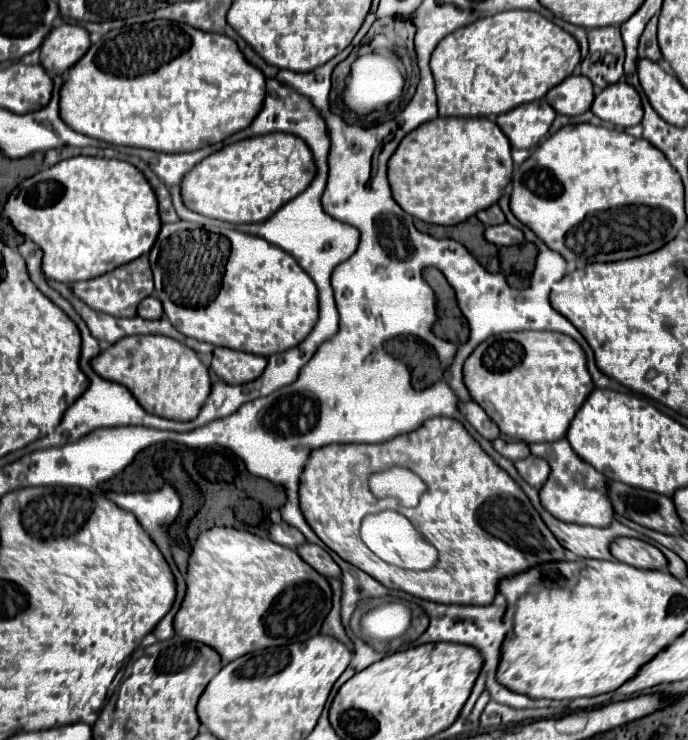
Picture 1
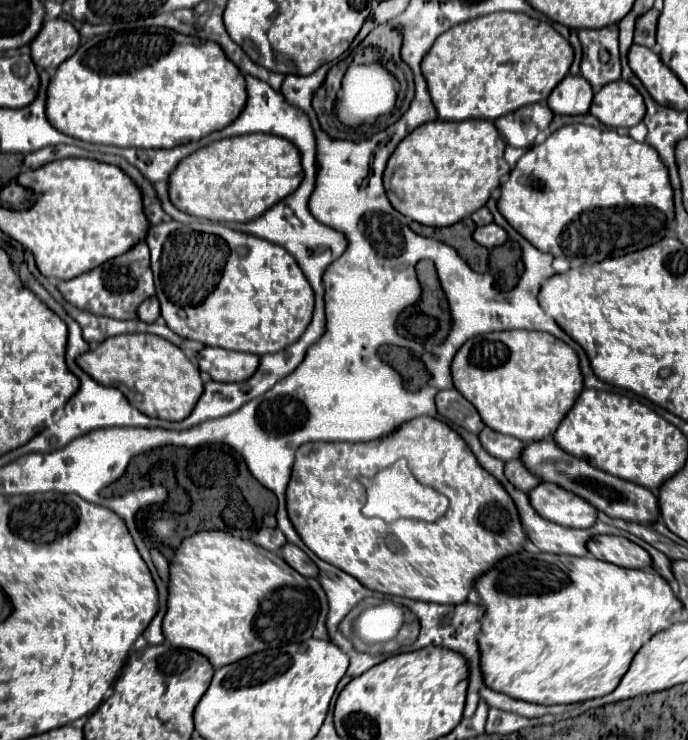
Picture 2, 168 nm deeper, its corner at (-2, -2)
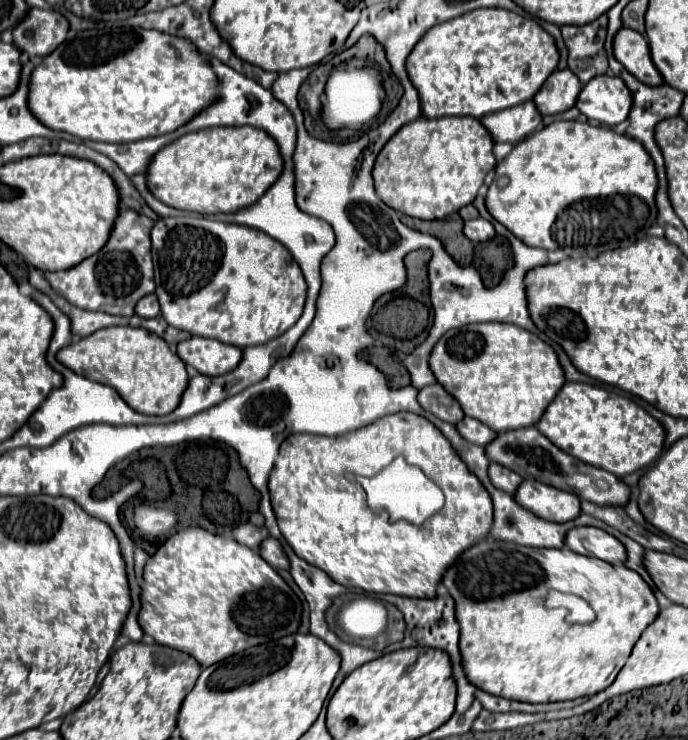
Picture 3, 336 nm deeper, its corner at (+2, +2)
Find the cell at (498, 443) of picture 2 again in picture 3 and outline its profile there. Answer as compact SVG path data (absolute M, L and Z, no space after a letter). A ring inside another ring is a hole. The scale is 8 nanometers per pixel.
M464 416L458 424L456 424L460 436L472 444L478 444L478 446L484 446L488 444L488 440L492 440L496 436L496 432L492 432L488 426L484 426L482 422L478 420L472 420L468 416Z

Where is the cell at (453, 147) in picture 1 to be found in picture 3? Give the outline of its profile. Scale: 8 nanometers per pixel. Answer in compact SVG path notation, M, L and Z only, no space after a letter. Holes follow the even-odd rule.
M446 116L436 120L418 118L402 126L380 150L372 170L376 194L384 204L408 216L414 216L420 220L444 218L452 212L458 212L462 206L470 204L476 198L476 192L484 184L486 174L494 170L496 166L492 146L494 146L492 136L476 118L470 118L470 116Z

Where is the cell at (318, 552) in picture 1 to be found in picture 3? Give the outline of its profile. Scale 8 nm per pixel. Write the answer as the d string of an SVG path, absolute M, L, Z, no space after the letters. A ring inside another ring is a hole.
M266 538L262 544L260 544L260 550L258 550L258 554L270 564L270 566L274 566L276 570L288 570L288 558L286 558L286 554L282 552L282 546L280 546L280 542L276 540L276 538Z

